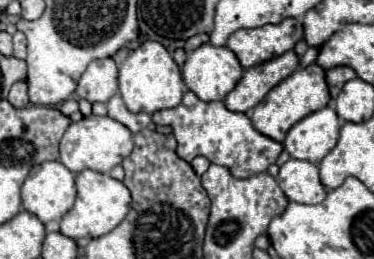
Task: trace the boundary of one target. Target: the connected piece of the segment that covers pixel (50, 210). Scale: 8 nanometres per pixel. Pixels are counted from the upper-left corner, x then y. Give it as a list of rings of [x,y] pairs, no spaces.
[[[60,143],[58,148],[58,159],[46,161],[46,163],[40,163],[40,165],[34,165],[30,169],[28,179],[22,185],[22,205],[24,205],[24,209],[30,211],[30,213],[34,213],[42,223],[60,221],[70,211],[70,207],[74,205],[74,199],[76,199],[74,173],[60,163]]]

